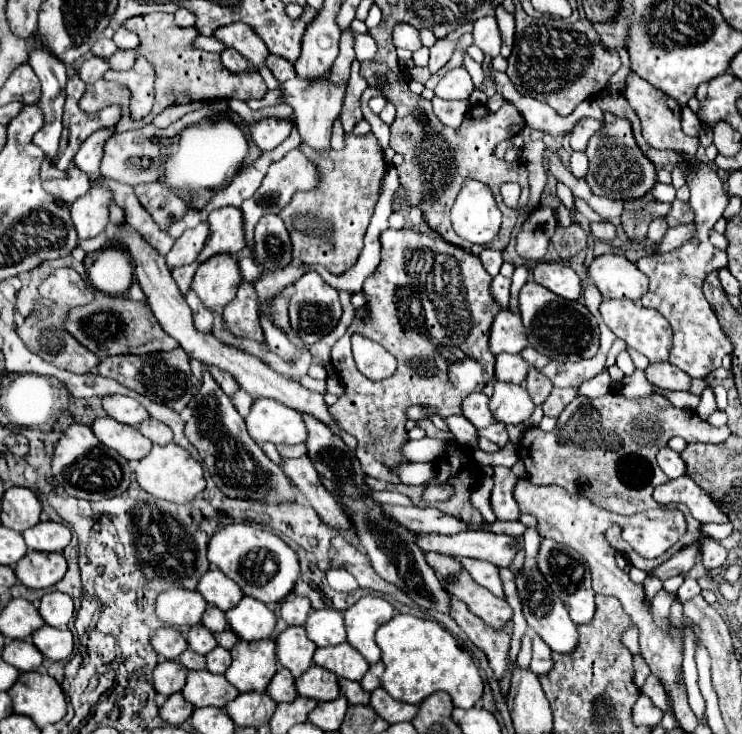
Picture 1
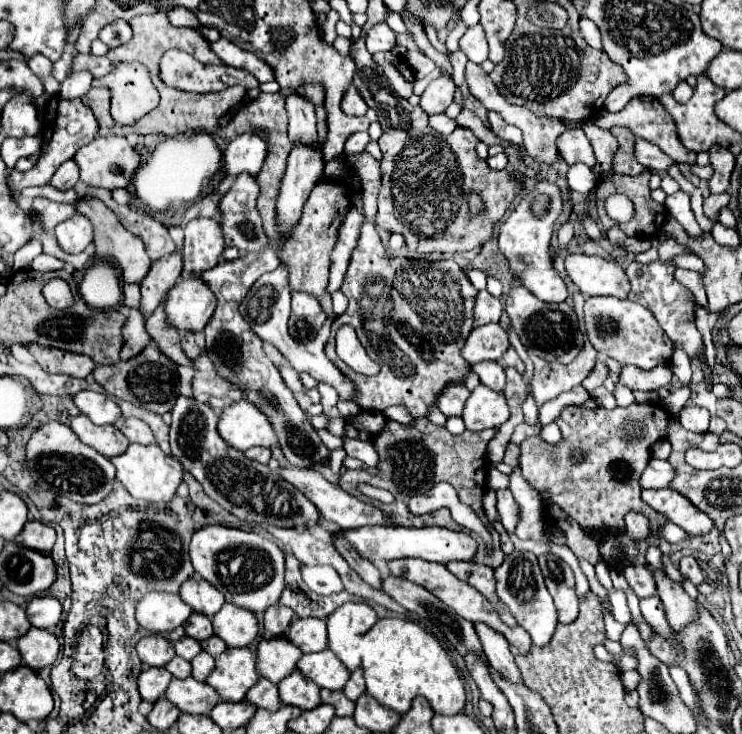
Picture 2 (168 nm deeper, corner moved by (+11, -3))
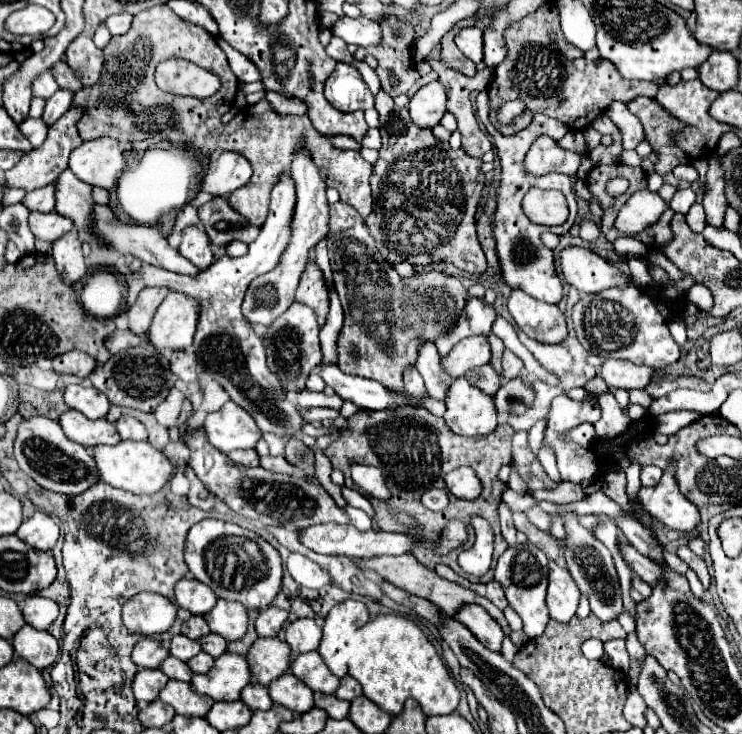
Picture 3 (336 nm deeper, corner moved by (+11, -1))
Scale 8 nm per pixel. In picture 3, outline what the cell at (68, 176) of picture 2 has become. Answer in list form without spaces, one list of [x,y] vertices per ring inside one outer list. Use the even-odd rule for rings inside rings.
[[[54,184],[28,192],[22,204],[32,212],[52,212],[54,210]]]

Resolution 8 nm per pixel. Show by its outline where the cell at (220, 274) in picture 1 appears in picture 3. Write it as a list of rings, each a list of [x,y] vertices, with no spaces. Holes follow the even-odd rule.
[[[170,292],[158,306],[148,330],[148,340],[156,350],[186,350],[198,324],[198,302],[178,292]]]

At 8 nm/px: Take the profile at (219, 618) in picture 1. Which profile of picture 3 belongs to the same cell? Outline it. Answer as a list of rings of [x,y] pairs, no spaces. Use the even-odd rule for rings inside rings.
[[[192,616],[188,622],[182,624],[182,634],[192,638],[192,640],[200,640],[202,636],[206,636],[210,632],[206,620],[202,616]]]

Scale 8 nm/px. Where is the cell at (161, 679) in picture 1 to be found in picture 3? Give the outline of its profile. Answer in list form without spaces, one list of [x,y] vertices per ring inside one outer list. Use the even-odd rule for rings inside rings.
[[[138,670],[132,682],[132,690],[134,690],[134,698],[144,700],[144,702],[152,702],[158,698],[160,690],[166,686],[168,678],[164,676],[164,672],[160,670]]]

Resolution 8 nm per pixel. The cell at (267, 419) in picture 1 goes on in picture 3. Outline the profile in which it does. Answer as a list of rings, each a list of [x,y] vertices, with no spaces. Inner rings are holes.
[[[232,400],[206,416],[204,432],[208,442],[224,454],[254,448],[262,436],[262,430],[256,426],[254,418]]]

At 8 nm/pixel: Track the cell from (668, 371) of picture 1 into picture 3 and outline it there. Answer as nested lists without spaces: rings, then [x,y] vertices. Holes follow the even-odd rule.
[[[606,360],[602,364],[600,376],[608,384],[608,388],[634,390],[634,388],[644,388],[652,380],[654,370],[650,370],[648,366],[636,366],[632,362]]]

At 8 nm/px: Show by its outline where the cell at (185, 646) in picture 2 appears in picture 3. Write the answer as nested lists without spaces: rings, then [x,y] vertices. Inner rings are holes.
[[[178,634],[178,636],[172,638],[170,654],[172,654],[174,658],[178,658],[178,660],[188,662],[188,660],[194,658],[200,650],[202,650],[202,648],[200,648],[200,642],[196,642],[196,640],[190,640],[190,638],[182,636],[182,634]]]

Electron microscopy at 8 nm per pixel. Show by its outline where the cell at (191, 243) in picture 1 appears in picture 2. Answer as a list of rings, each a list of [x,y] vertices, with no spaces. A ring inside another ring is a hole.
[[[172,252],[168,256],[162,256],[160,260],[156,260],[150,268],[150,272],[146,274],[140,290],[142,290],[142,306],[140,312],[144,314],[144,318],[148,318],[156,306],[160,304],[160,300],[168,294],[168,290],[182,278],[182,256],[180,252]]]

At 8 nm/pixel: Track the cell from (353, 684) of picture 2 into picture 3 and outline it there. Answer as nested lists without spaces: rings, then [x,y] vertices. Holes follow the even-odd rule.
[[[344,676],[342,680],[340,680],[340,688],[336,690],[336,698],[340,698],[340,700],[354,700],[354,698],[358,698],[362,694],[362,690],[360,690],[360,684],[354,680],[354,678],[350,678],[350,676]]]

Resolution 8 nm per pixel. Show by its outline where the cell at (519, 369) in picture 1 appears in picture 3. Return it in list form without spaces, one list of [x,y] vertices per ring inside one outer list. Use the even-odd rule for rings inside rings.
[[[490,364],[472,368],[472,370],[468,370],[464,376],[466,376],[466,380],[468,380],[472,386],[480,388],[482,392],[486,392],[486,394],[490,394],[490,396],[494,396],[496,390],[500,388],[500,376],[498,376],[498,372],[496,372]]]

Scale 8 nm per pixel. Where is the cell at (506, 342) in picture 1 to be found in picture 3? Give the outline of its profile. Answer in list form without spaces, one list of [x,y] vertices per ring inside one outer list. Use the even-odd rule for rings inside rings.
[[[486,336],[464,338],[448,352],[448,356],[442,356],[440,360],[442,360],[440,364],[448,376],[460,378],[470,368],[476,368],[476,366],[490,362],[488,340],[486,340]]]

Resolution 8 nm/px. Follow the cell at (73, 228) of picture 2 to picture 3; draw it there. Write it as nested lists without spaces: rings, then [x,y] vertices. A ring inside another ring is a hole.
[[[68,232],[54,242],[52,258],[56,262],[58,274],[70,284],[78,282],[88,272],[84,264],[84,256],[82,256],[80,238],[74,232]]]

